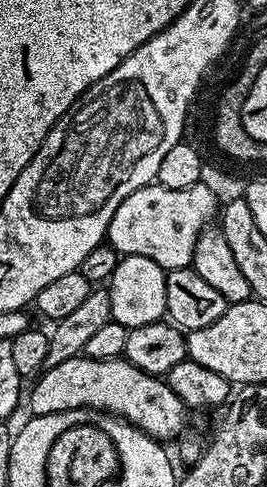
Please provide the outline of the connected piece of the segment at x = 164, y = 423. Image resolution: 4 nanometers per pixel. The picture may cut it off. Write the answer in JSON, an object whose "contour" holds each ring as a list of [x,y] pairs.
{"contour":[[[84,354],[68,358],[68,362],[60,362],[60,366],[46,368],[33,384],[34,389],[28,392],[28,404],[30,400],[29,411],[36,416],[77,408],[96,408],[99,412],[122,417],[159,442],[181,437],[187,427],[187,406],[172,394],[165,379],[149,376],[125,358],[97,360]]]}

